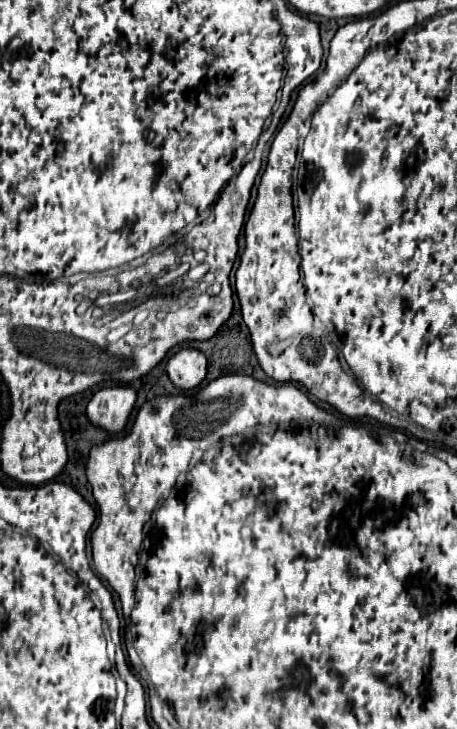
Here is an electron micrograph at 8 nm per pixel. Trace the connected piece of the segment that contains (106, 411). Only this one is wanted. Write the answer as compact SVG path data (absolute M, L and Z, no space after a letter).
M131 387L101 389L87 405L87 419L91 425L107 431L109 435L119 435L127 427L135 399L137 395Z

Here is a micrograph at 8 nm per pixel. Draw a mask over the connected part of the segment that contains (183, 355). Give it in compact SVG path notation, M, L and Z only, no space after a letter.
M181 349L167 361L167 373L175 387L191 391L203 383L207 375L207 359L197 349Z

